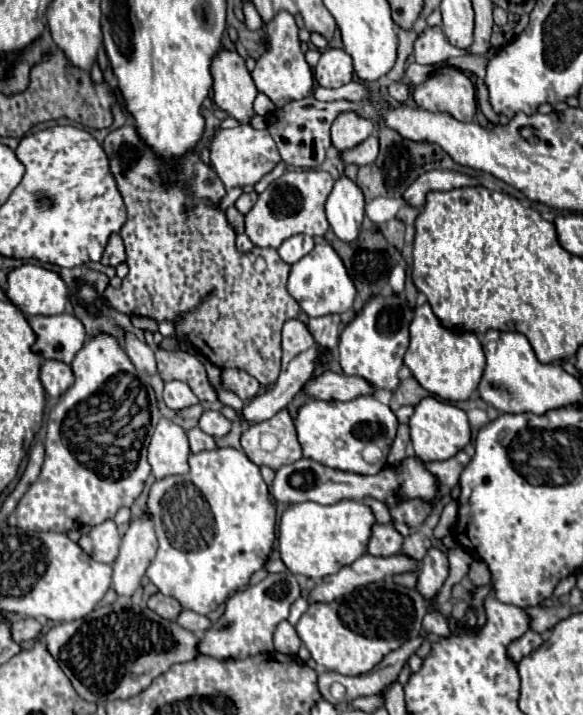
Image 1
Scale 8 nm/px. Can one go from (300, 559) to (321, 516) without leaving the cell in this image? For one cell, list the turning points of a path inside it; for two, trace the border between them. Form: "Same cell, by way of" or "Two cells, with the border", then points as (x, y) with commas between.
Same cell, by way of (311, 551)

